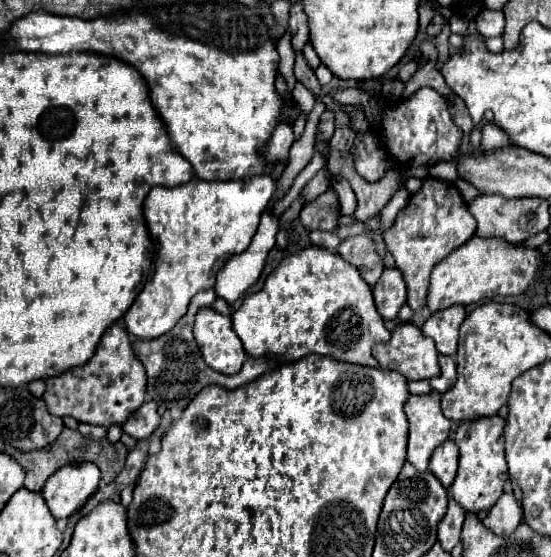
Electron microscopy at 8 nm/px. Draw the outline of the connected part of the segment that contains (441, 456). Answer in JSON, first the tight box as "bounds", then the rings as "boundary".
{"bounds":[429,440,459,488],"boundary":[[[445,440],[445,444],[437,446],[431,460],[429,470],[441,480],[445,488],[449,488],[457,474],[457,462],[459,462],[459,448],[453,440]]]}

